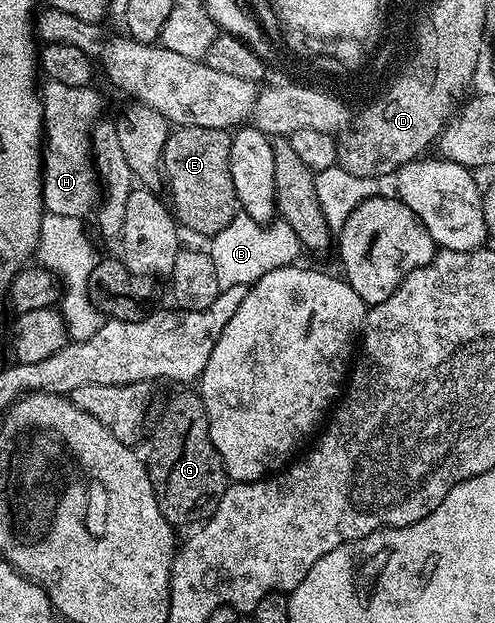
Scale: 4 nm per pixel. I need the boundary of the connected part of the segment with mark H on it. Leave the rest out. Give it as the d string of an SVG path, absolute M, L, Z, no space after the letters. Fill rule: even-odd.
M48 81L40 88L43 128L41 152L41 196L46 212L84 220L99 203L92 152L93 126L102 118L101 95L96 86L76 87Z

